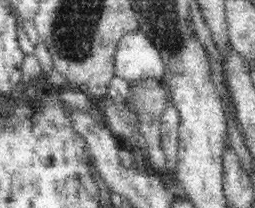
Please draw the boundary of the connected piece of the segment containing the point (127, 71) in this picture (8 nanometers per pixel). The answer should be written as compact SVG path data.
M140 29L125 31L115 44L112 64L115 76L128 82L161 78L161 55Z

